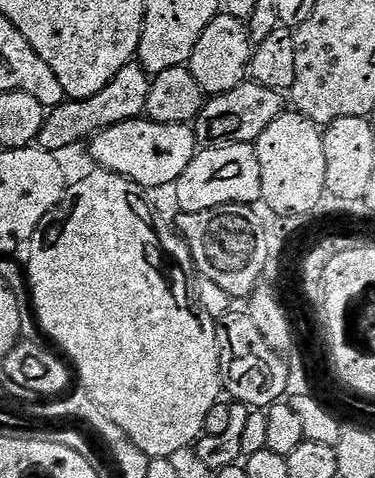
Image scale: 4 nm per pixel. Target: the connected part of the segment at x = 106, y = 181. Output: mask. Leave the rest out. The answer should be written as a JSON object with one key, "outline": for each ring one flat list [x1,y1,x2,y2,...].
{"outline":[[99,168,93,171,93,174,88,174,85,178,78,179,77,182,75,179,69,185,64,199,51,214,44,217,42,224,38,224,32,237,30,249,27,251,29,254,28,266,26,262,26,278,28,274,28,282,32,285,33,292,36,293,36,302,34,301,36,321,39,329,45,330,57,342,55,345,66,355,67,361,71,363,78,375,78,382,84,385,81,387,91,394,92,399,99,404,101,411,115,422,118,428,122,428,122,432,126,432,129,440,138,444,138,448,142,448,142,452,147,454,149,459,172,458,179,450,186,449,196,437,204,434,206,415,210,413,210,408,214,408,216,402,221,401,220,351,222,342,218,337,218,322,217,319,207,317,202,313,201,307,194,301,193,283,188,283,188,274,180,267,179,256,171,254,171,250,183,251,185,249,186,243,183,237,173,227,172,231,156,215,155,208,144,199,145,191,138,183,122,177,121,174]]}

